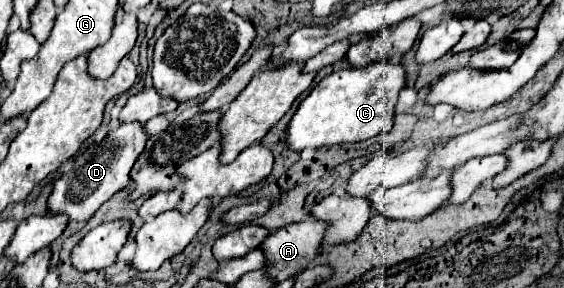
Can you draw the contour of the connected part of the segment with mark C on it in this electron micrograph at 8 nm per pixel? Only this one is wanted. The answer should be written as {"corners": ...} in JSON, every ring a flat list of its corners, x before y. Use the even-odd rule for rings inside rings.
{"corners":[[373,61,365,67,341,69,323,77,293,115,287,129,287,147,293,151,303,151,305,147,331,147,347,141,363,141,391,129,395,103,403,87,403,65,393,65,389,61]]}

